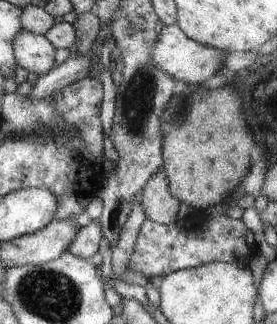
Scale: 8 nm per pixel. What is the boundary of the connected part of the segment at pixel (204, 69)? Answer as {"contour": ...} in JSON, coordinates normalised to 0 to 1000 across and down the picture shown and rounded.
{"contour":[[[596,77],[574,99],[567,123],[542,151],[549,194],[603,231],[653,253],[711,262],[762,241],[769,228],[812,198],[812,182],[827,167],[787,148],[744,145],[704,123],[679,120],[668,102],[632,77]]]}

